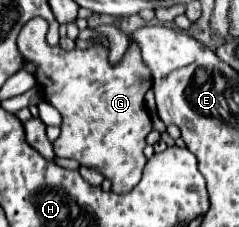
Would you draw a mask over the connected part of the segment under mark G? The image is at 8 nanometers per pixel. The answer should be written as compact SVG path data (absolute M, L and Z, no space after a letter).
M32 18L22 26L18 34L18 48L26 62L38 64L36 80L44 90L44 98L52 106L56 106L64 118L64 134L60 134L54 140L56 156L74 158L84 166L98 168L106 178L112 180L114 192L130 192L140 182L142 170L146 166L146 156L142 154L142 150L146 146L146 136L152 130L152 118L148 116L146 106L144 106L144 94L152 88L152 74L148 72L140 56L140 48L136 48L136 44L130 44L122 60L116 64L110 64L106 46L66 52L60 46L46 44L46 20L44 18Z

